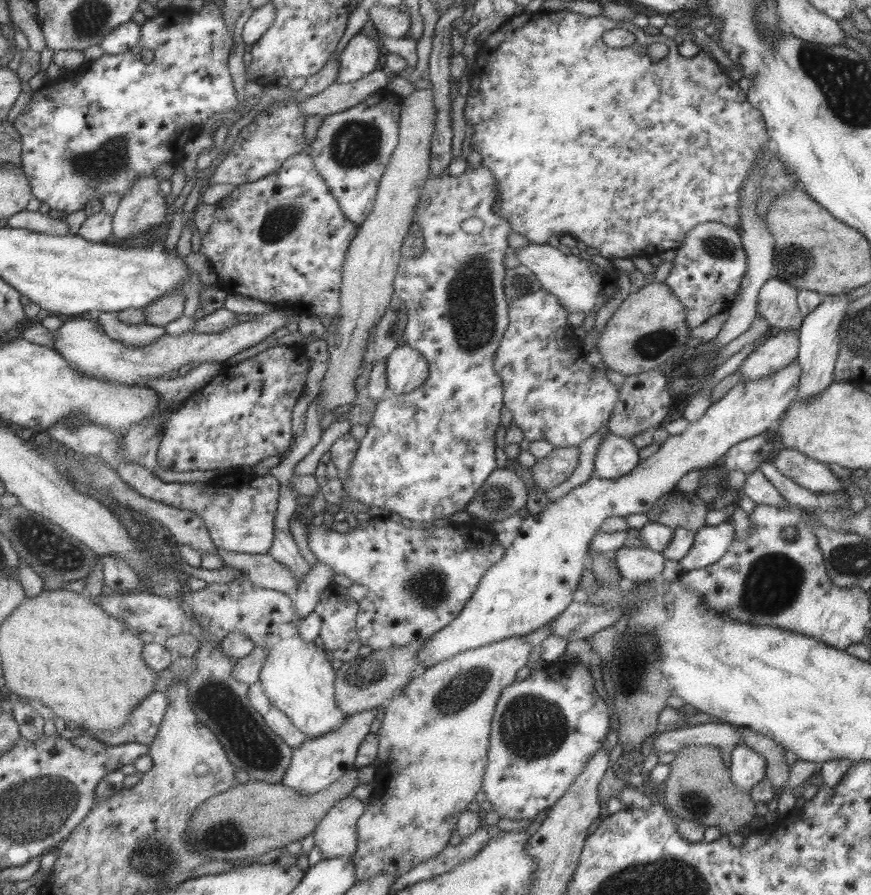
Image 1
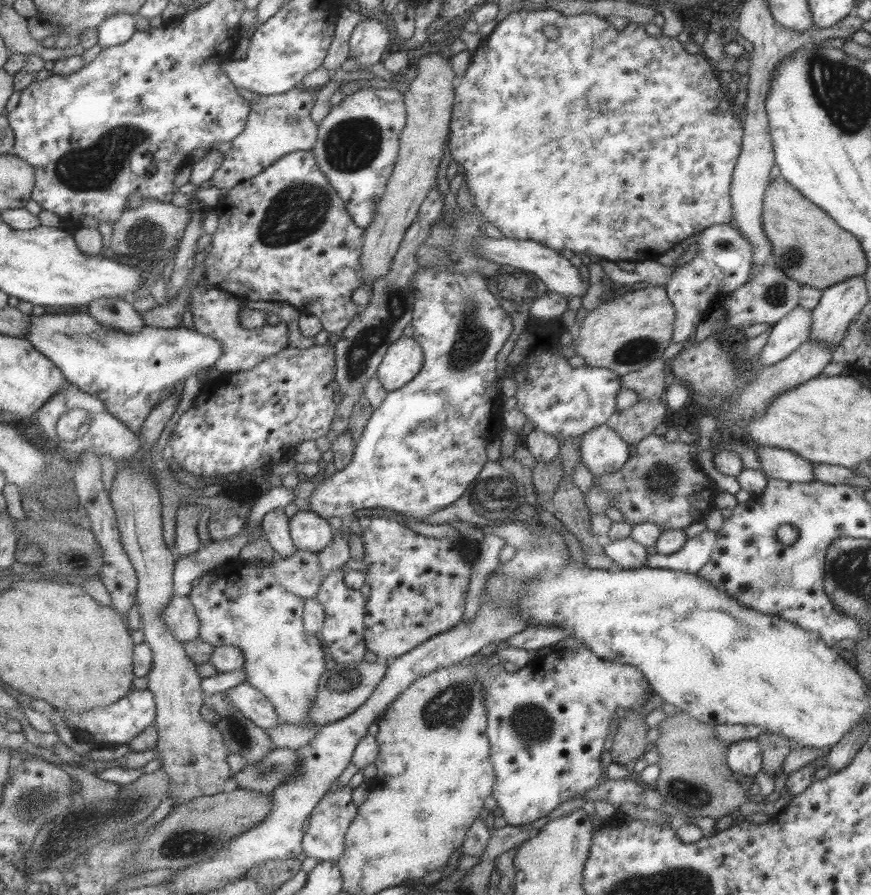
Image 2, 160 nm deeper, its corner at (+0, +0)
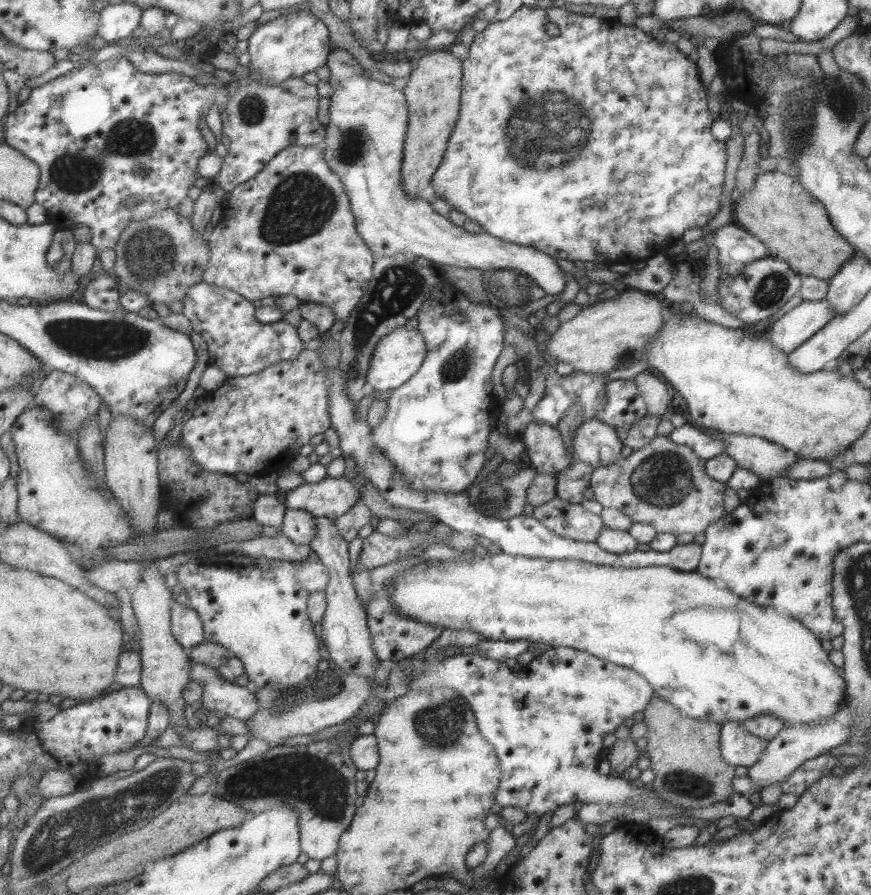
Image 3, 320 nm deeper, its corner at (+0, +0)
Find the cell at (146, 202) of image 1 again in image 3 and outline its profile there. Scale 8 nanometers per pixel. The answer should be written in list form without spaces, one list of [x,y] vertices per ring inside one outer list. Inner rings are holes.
[[[163,209],[155,214],[146,216],[143,220],[134,220],[129,223],[119,235],[114,246],[116,254],[111,274],[117,276],[121,284],[125,284],[128,290],[137,290],[147,297],[147,305],[169,304],[182,301],[187,289],[202,281],[202,272],[208,265],[210,257],[208,246],[201,235],[193,228],[189,217],[181,216],[177,209]]]

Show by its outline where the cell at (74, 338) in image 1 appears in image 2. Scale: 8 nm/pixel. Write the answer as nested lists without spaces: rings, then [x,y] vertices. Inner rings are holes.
[[[49,309],[41,315],[30,314],[24,338],[61,371],[67,383],[97,396],[105,410],[125,424],[138,438],[142,434],[143,421],[159,402],[160,396],[171,392],[175,388],[175,382],[183,383],[187,376],[196,375],[200,370],[208,368],[221,354],[218,340],[183,326],[155,328],[145,325],[140,331],[126,333],[98,323],[87,313],[64,314],[61,310]]]

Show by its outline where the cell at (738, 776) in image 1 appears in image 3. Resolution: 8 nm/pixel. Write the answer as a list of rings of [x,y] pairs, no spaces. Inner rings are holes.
[[[727,721],[719,724],[720,755],[730,765],[750,767],[755,764],[767,741],[749,734],[743,727],[742,721]]]

